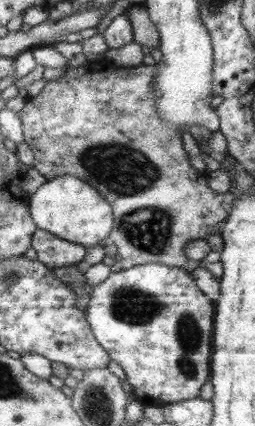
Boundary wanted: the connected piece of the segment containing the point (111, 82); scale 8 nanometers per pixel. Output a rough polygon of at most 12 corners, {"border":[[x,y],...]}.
{"border":[[155,65],[67,66],[18,113],[47,181],[106,198],[131,265],[182,269],[237,197],[199,183]]}

